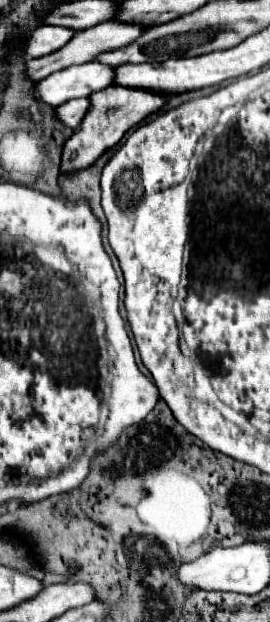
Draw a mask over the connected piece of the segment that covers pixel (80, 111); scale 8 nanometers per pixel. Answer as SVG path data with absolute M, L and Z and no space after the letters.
M73 99L69 103L63 103L55 109L57 121L61 121L69 129L77 129L79 123L85 117L85 111L89 109L89 99Z

